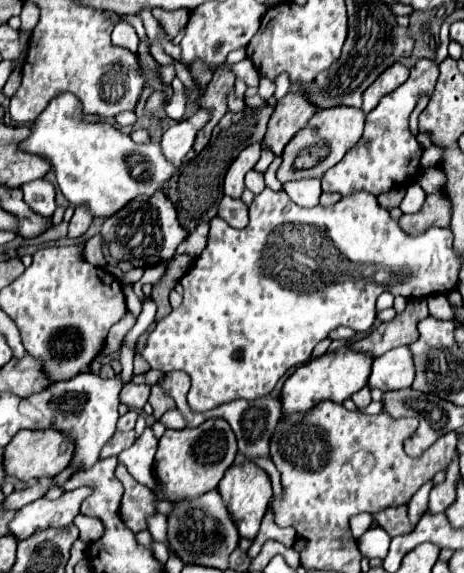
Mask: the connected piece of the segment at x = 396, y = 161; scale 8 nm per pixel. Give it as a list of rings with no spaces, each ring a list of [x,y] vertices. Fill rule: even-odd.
[[[419,60],[411,68],[411,76],[407,78],[407,82],[399,86],[395,92],[387,94],[377,104],[377,108],[365,116],[365,132],[361,140],[355,144],[355,148],[351,148],[337,166],[325,172],[321,180],[323,192],[339,192],[341,196],[349,196],[357,190],[365,190],[373,196],[379,196],[381,192],[387,192],[395,186],[409,184],[421,174],[421,146],[409,132],[409,114],[413,112],[415,102],[423,92],[431,96],[437,76],[439,68],[433,64],[433,60]]]

